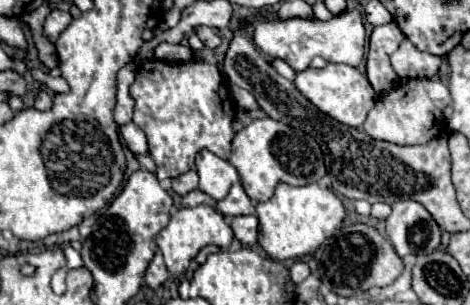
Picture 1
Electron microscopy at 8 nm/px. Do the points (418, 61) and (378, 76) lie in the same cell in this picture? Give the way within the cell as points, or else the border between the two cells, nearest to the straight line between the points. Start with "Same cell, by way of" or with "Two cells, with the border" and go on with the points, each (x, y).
Two cells, with the border (399, 80), (397, 73), (391, 66), (390, 57), (399, 49), (401, 42), (406, 37)

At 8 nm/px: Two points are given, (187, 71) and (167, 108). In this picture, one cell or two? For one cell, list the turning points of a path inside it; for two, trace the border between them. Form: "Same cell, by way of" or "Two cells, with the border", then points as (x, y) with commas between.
Same cell, by way of (175, 101)

